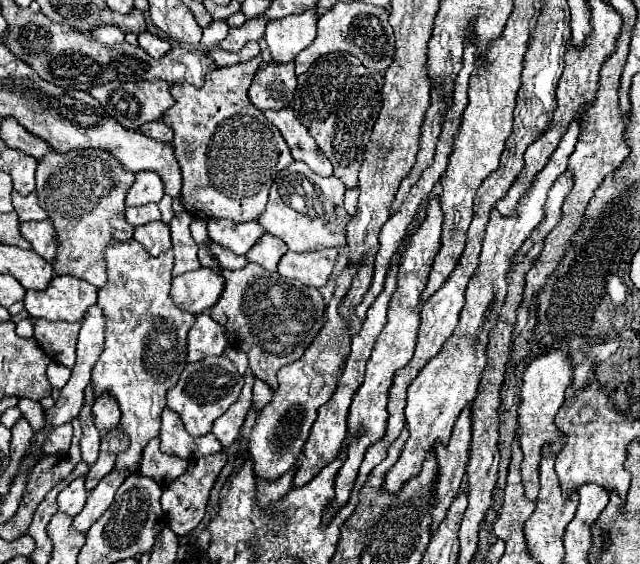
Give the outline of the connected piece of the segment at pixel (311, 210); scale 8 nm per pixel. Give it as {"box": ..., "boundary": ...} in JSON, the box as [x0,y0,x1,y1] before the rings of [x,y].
{"box":[259,161,349,253],"boundary":[[[295,161],[277,173],[269,193],[267,209],[259,217],[259,223],[271,235],[283,239],[295,253],[321,251],[325,247],[343,247],[345,227],[349,223],[349,215],[343,209],[343,195],[345,185],[337,177],[321,177],[313,173],[305,163]]]}

